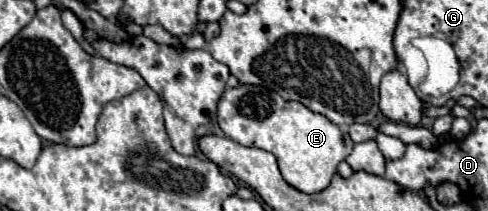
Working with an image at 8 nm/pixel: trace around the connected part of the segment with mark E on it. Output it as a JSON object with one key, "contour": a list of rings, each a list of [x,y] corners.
{"contour":[[[239,84],[237,88],[227,88],[219,102],[217,118],[227,138],[271,152],[279,162],[283,178],[305,194],[325,190],[337,172],[337,164],[353,150],[351,136],[341,132],[329,118],[311,112],[301,102],[287,102],[265,86]]]}

